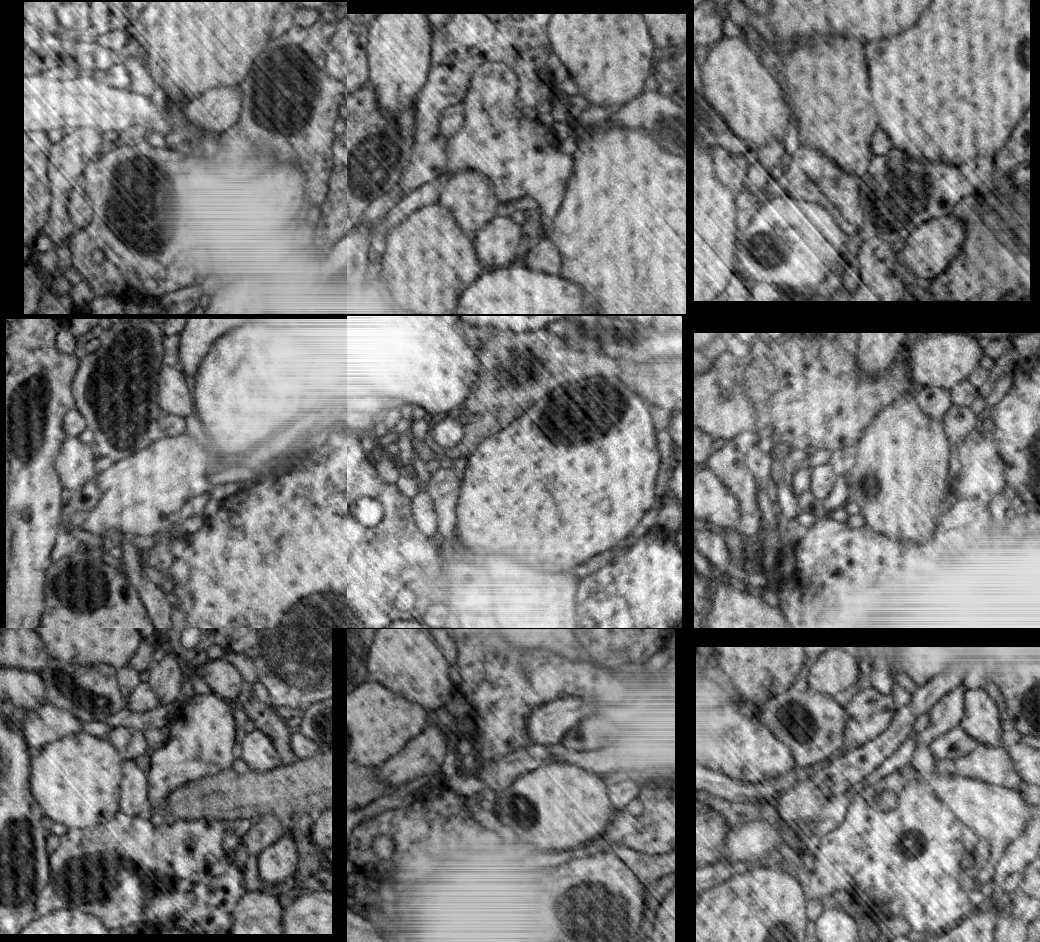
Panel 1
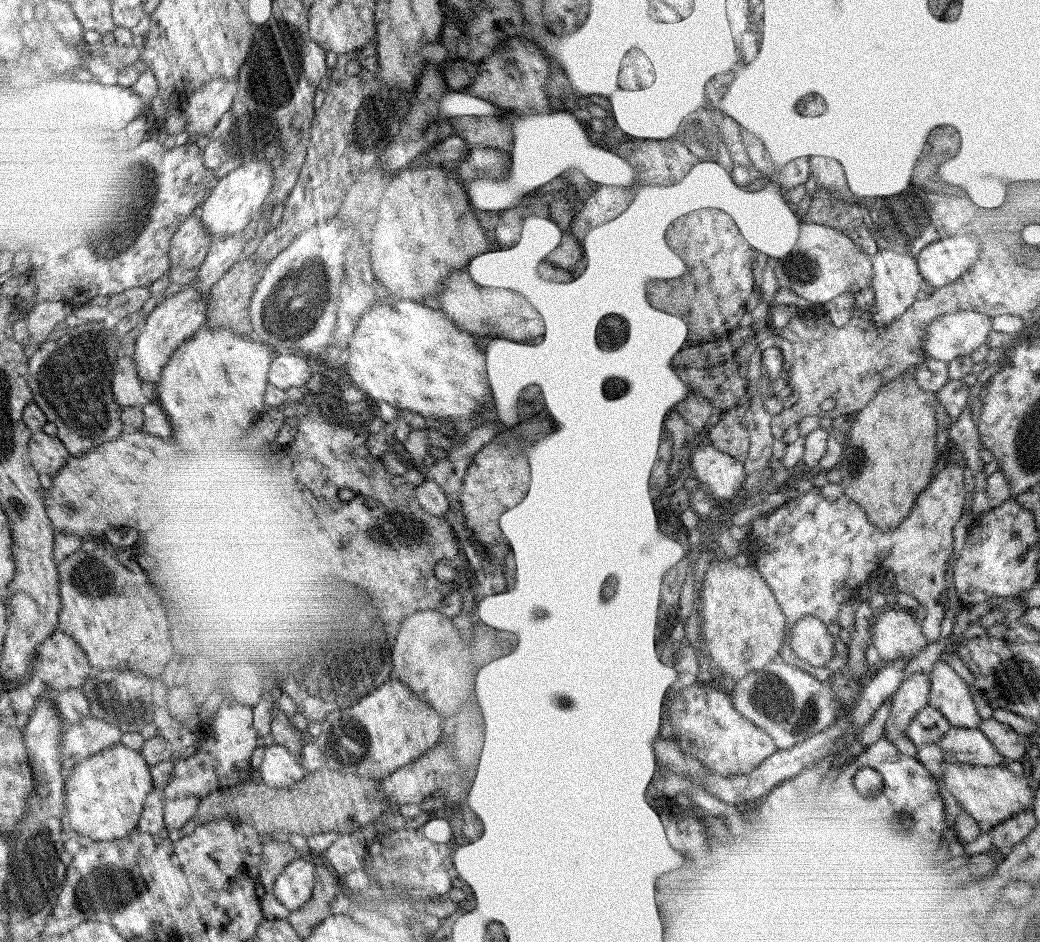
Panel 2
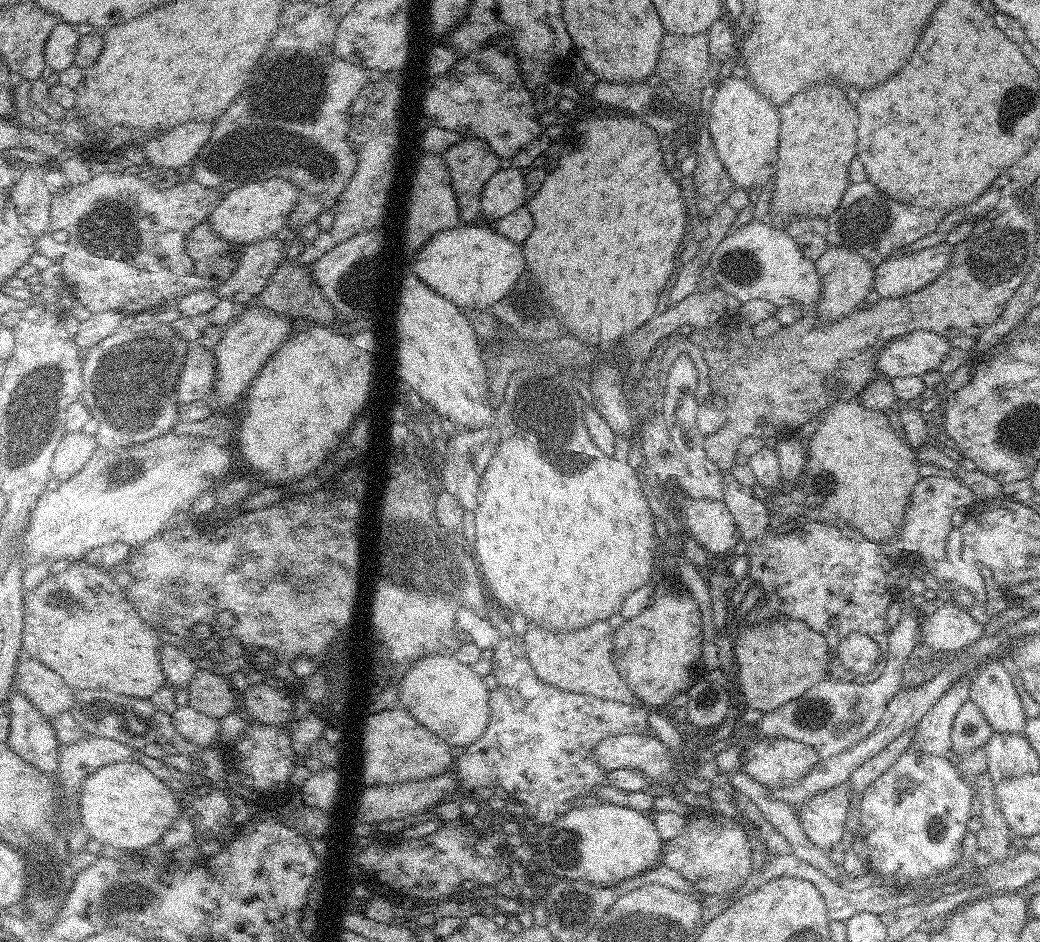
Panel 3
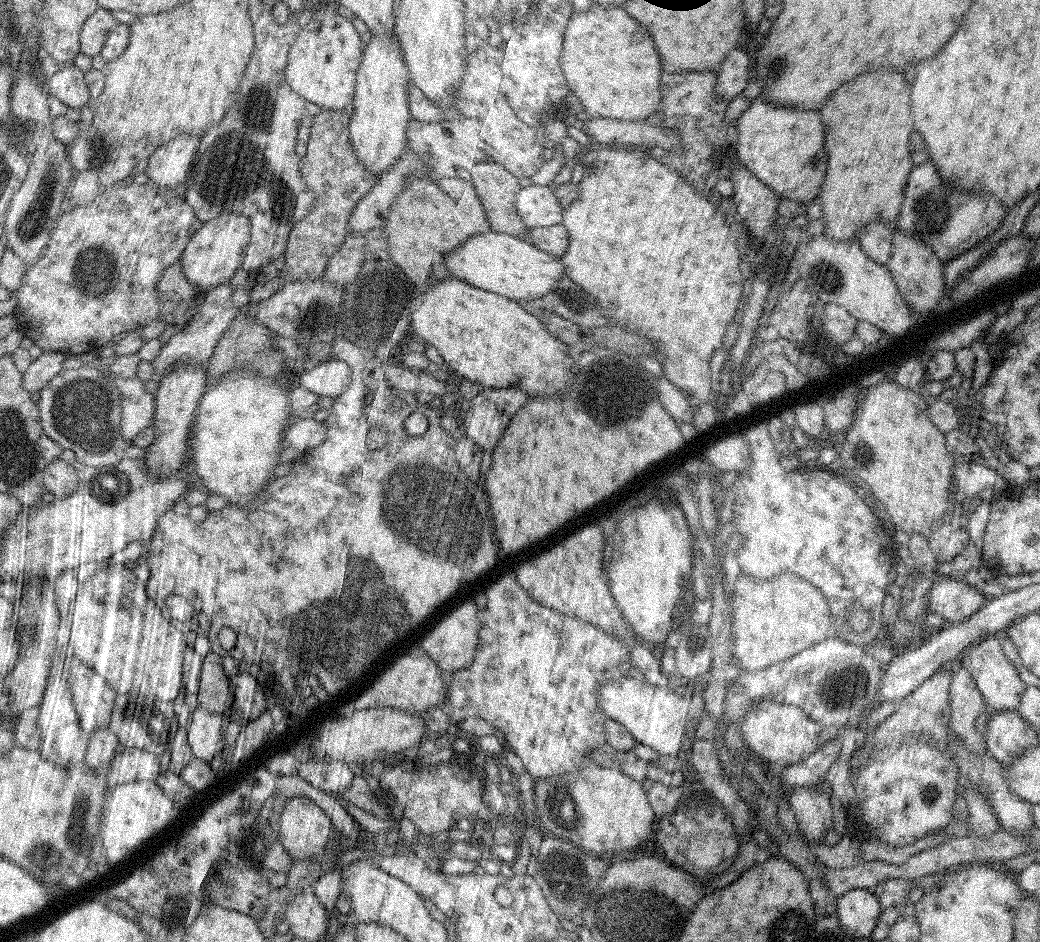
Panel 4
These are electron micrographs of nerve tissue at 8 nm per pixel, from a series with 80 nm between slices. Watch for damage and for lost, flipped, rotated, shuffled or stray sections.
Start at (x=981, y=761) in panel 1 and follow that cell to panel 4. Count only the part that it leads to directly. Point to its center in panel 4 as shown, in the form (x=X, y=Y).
(x=1007, y=736)

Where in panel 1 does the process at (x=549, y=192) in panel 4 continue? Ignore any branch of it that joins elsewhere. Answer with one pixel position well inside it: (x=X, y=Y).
(x=497, y=244)

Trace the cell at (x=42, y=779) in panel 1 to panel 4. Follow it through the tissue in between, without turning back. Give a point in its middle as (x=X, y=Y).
(x=141, y=827)

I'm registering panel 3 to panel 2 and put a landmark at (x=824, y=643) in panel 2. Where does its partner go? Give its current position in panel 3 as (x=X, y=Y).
(x=862, y=651)

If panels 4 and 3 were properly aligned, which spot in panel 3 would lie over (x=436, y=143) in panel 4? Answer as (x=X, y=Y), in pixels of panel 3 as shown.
(x=440, y=91)

